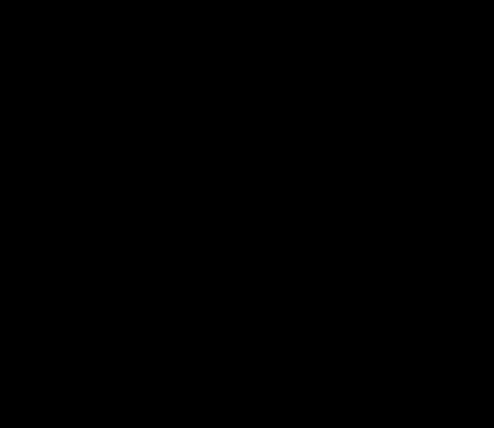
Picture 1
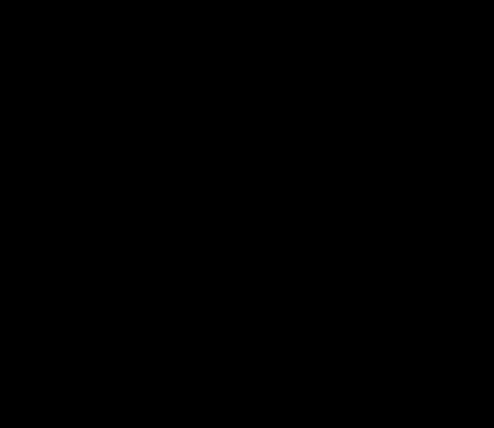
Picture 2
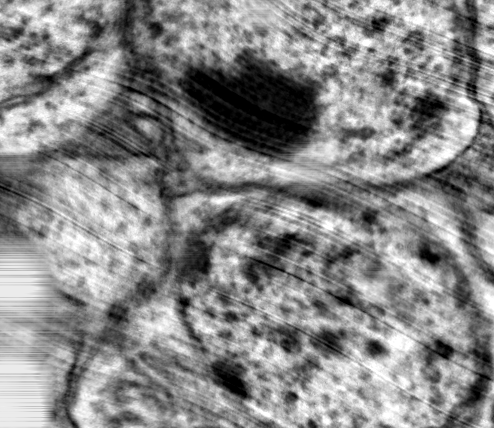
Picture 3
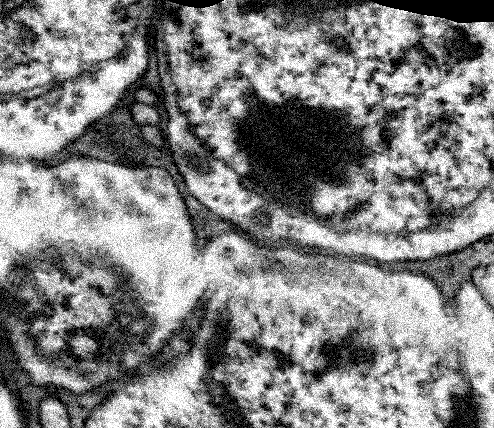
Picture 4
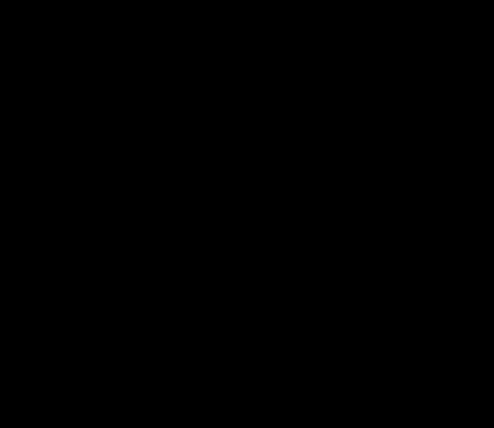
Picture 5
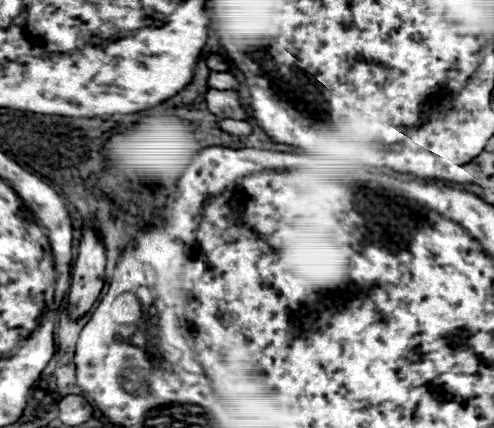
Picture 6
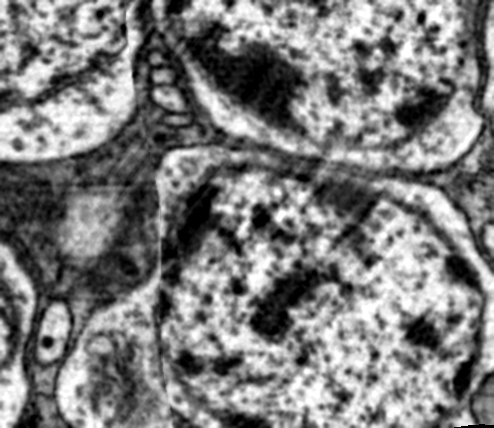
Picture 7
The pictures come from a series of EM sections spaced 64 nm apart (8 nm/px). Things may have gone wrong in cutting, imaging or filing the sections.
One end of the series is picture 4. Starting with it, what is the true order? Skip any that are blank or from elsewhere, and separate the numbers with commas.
4, 3, 7, 6

